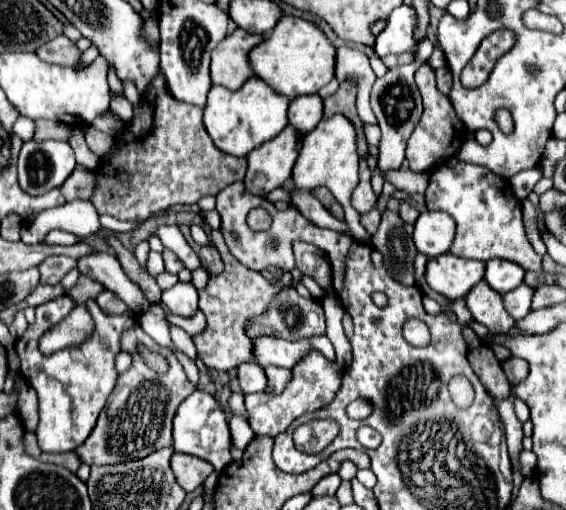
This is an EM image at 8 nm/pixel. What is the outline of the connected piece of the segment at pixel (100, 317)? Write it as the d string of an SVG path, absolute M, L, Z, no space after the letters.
M60 296L46 304L36 306L36 322L28 326L22 338L16 340L16 350L20 356L20 372L38 394L40 424L36 436L38 436L38 444L46 452L74 450L80 444L84 444L84 440L90 436L90 432L96 426L96 418L118 380L118 370L114 362L116 362L116 354L120 352L120 338L126 330L138 326L140 322L138 314L134 312L124 312L120 316L106 316L96 304L96 300L90 300L86 302L86 308L94 320L94 330L90 338L86 338L80 346L70 346L64 348L62 352L44 356L38 350L38 338L48 328L64 320L74 306L76 302L68 296Z

